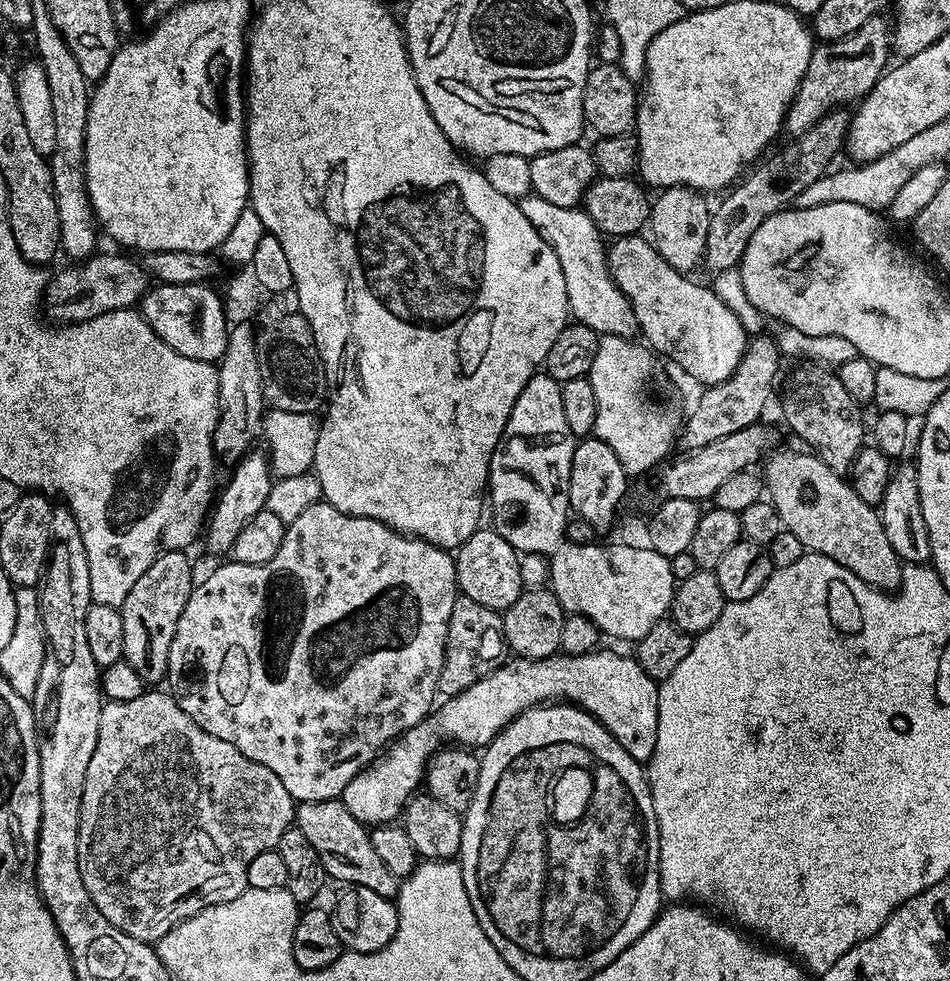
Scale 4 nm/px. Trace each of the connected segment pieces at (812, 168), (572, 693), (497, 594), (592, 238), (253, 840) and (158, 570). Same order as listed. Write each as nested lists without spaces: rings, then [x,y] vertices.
[[[844,110],[827,112],[813,128],[806,130],[806,134],[788,142],[792,144],[786,145],[781,152],[773,151],[767,158],[761,159],[727,193],[729,196],[720,205],[715,205],[709,218],[709,234],[706,237],[703,259],[709,273],[736,268],[744,258],[750,238],[754,238],[754,230],[758,230],[758,226],[762,226],[762,222],[766,222],[770,214],[783,212],[796,201],[802,190],[806,190],[806,186],[818,182],[818,178],[822,178],[833,167],[832,159],[839,152],[841,155],[848,139],[849,119],[849,113]]]
[[[593,650],[591,652],[583,652],[581,656],[570,656],[567,654],[557,654],[546,658],[545,660],[521,660],[519,658],[509,659],[507,662],[501,663],[499,668],[495,668],[486,678],[482,678],[478,682],[474,682],[474,686],[470,686],[466,690],[462,690],[462,694],[457,696],[447,697],[443,701],[444,705],[437,707],[431,714],[425,716],[422,722],[418,722],[410,730],[406,730],[401,736],[397,736],[383,753],[376,757],[367,768],[364,768],[354,778],[350,778],[350,782],[346,782],[346,786],[340,792],[338,799],[346,806],[346,810],[350,810],[350,814],[354,814],[354,818],[358,818],[358,822],[362,822],[365,826],[375,826],[378,824],[393,823],[403,813],[405,804],[417,795],[416,788],[425,783],[426,780],[426,765],[432,756],[439,752],[441,748],[451,745],[455,742],[460,746],[467,746],[472,750],[483,749],[495,736],[497,736],[504,727],[514,718],[518,718],[528,708],[538,708],[545,704],[553,702],[567,702],[569,704],[577,705],[592,715],[593,718],[600,721],[600,724],[617,740],[622,746],[622,750],[626,750],[626,754],[630,754],[634,759],[641,762],[647,762],[652,759],[654,754],[654,746],[658,742],[658,694],[660,693],[657,681],[650,678],[650,674],[646,674],[646,670],[642,670],[642,666],[631,655],[623,656],[620,652],[600,652],[601,650]]]
[[[481,526],[477,528],[474,534],[470,534],[470,538],[466,538],[466,542],[462,542],[460,547],[455,549],[454,559],[457,589],[466,598],[474,598],[474,602],[482,602],[482,606],[497,610],[509,608],[511,604],[518,602],[518,598],[526,590],[524,572],[520,569],[521,553],[517,552],[514,546],[510,546],[510,542],[506,542],[506,538],[502,538],[502,534],[498,534],[495,527]]]
[[[535,194],[522,197],[518,203],[522,214],[526,214],[526,222],[530,222],[530,226],[534,226],[534,230],[538,230],[541,238],[552,247],[558,266],[562,266],[571,319],[590,326],[590,330],[599,332],[601,336],[633,339],[638,332],[636,315],[626,294],[622,294],[620,287],[612,281],[606,240],[598,226],[594,226],[594,218],[590,218],[583,207],[554,206],[554,202],[546,202],[546,198]]]
[[[145,690],[138,698],[134,698],[134,702],[108,702],[101,707],[98,746],[94,746],[90,766],[86,766],[86,786],[82,786],[78,822],[78,870],[82,870],[82,882],[86,882],[86,891],[94,906],[102,910],[102,918],[106,918],[106,922],[130,934],[130,938],[145,942],[161,940],[174,926],[197,916],[204,908],[238,898],[238,894],[248,887],[246,870],[250,870],[250,862],[254,862],[258,854],[273,851],[279,845],[282,834],[293,827],[297,806],[297,801],[292,799],[286,786],[278,782],[278,774],[274,774],[274,770],[266,770],[266,766],[246,758],[246,754],[242,754],[242,750],[230,742],[222,742],[222,738],[214,738],[214,734],[202,730],[202,726],[191,720],[167,691],[156,691],[160,690]]]
[[[165,550],[157,556],[156,561],[148,565],[146,574],[142,574],[142,578],[138,578],[138,582],[134,582],[134,586],[130,586],[130,594],[124,596],[124,603],[119,605],[120,613],[122,614],[122,642],[124,643],[124,661],[130,666],[134,666],[134,671],[137,672],[138,678],[142,678],[145,685],[156,686],[156,684],[165,679],[168,675],[168,659],[170,658],[170,642],[174,642],[174,630],[178,630],[178,618],[182,618],[182,610],[186,610],[186,602],[190,598],[194,587],[194,579],[192,580],[192,564],[188,561],[189,553],[184,550]]]

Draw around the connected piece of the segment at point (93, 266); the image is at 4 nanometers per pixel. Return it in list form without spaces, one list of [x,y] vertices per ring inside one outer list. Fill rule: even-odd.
[[[100,250],[87,260],[68,267],[72,268],[58,273],[53,280],[51,277],[45,283],[42,301],[43,315],[52,322],[60,320],[61,325],[90,322],[114,310],[136,308],[150,287],[150,277],[143,263],[139,259],[130,260],[126,256],[119,256],[116,252]]]

